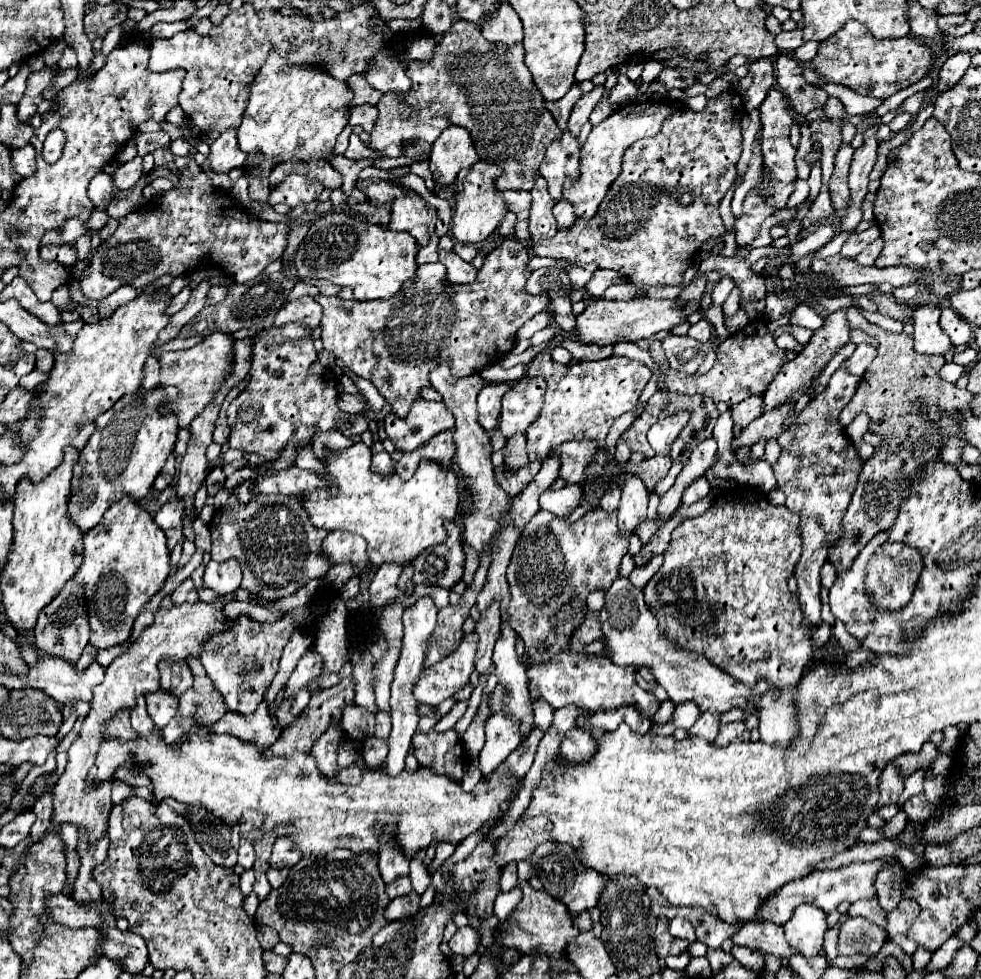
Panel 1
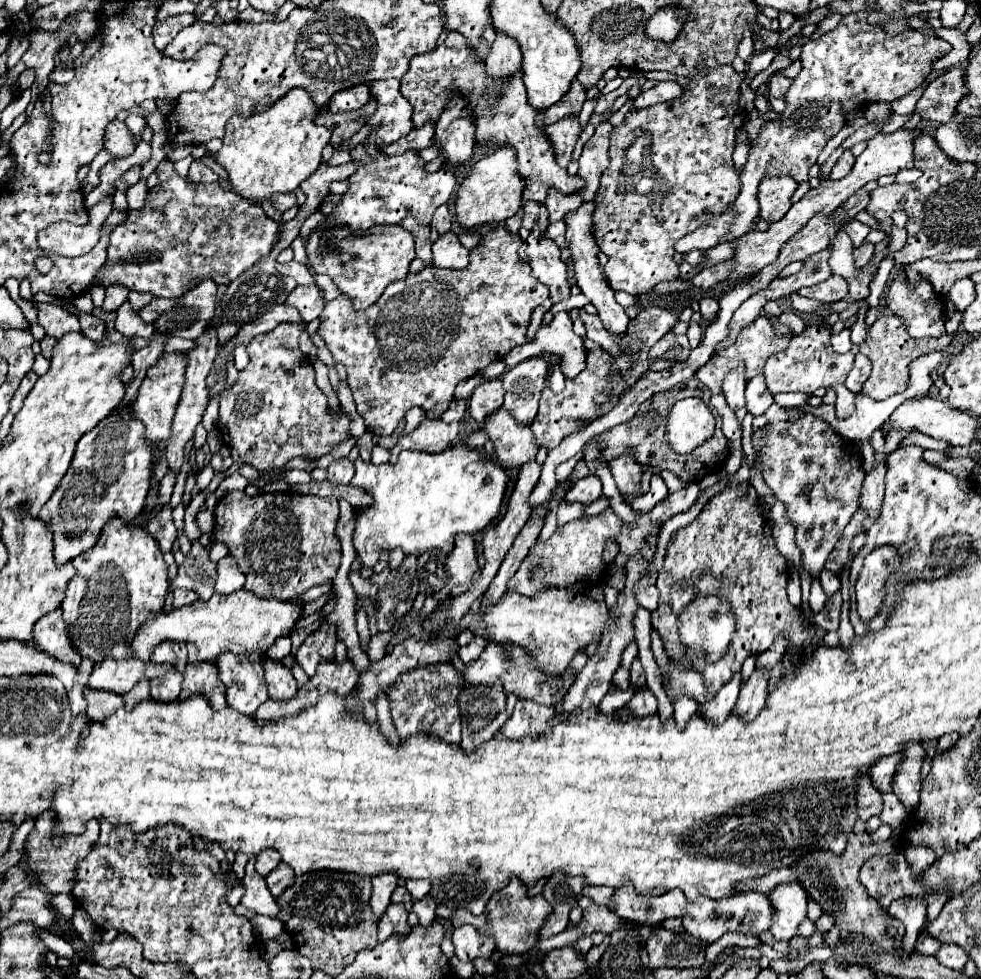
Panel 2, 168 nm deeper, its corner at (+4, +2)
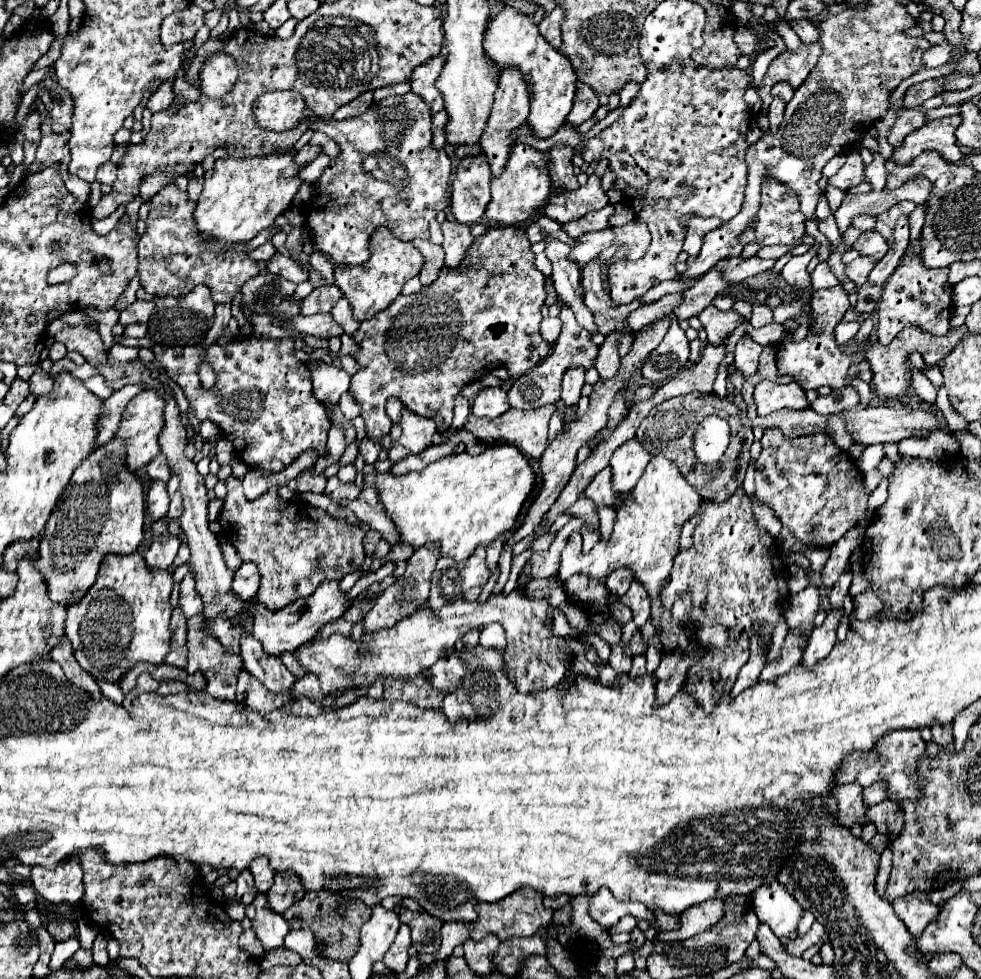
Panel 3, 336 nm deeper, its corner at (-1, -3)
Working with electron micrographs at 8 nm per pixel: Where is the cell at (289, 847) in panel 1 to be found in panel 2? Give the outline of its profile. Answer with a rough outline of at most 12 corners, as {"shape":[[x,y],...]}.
{"shape":[[271,849],[255,855],[255,869],[267,877],[279,865],[279,853]]}

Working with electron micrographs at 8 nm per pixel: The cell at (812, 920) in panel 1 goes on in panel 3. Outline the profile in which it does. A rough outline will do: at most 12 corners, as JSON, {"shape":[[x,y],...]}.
{"shape":[[778,880],[752,894],[758,920],[778,938],[798,928],[800,902]]}

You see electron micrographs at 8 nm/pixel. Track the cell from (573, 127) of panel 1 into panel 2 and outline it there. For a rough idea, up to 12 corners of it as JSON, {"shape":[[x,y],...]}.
{"shape":[[579,119],[545,127],[557,163],[567,167],[579,137]]}

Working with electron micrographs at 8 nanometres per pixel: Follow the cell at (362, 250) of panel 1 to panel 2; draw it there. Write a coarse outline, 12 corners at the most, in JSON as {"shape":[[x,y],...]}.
{"shape":[[401,225],[307,239],[313,271],[367,309],[407,277],[415,239]]}

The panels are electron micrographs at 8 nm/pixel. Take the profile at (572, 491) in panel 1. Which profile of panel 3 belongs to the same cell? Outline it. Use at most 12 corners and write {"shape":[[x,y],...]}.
{"shape":[[604,468],[584,488],[596,506],[612,506],[618,492],[610,484]]}

